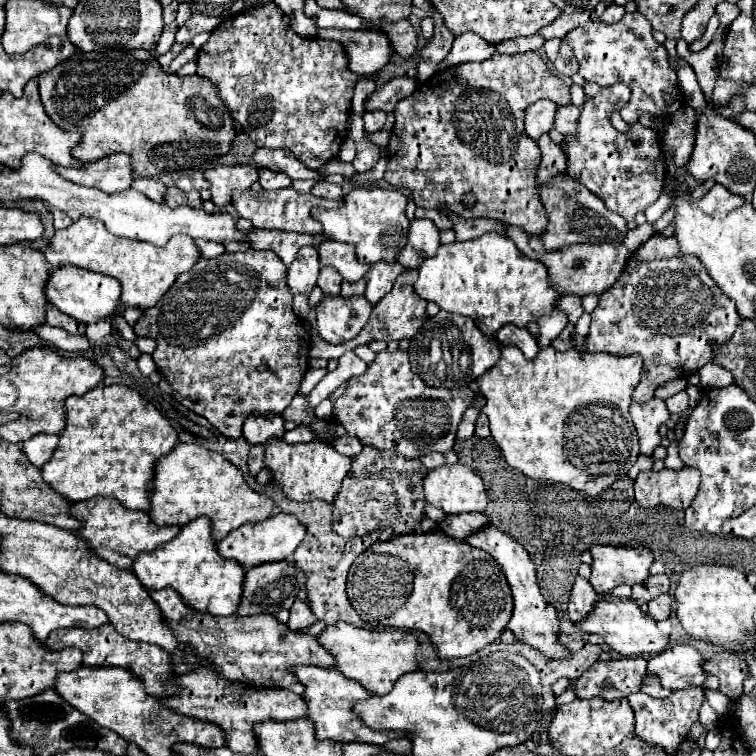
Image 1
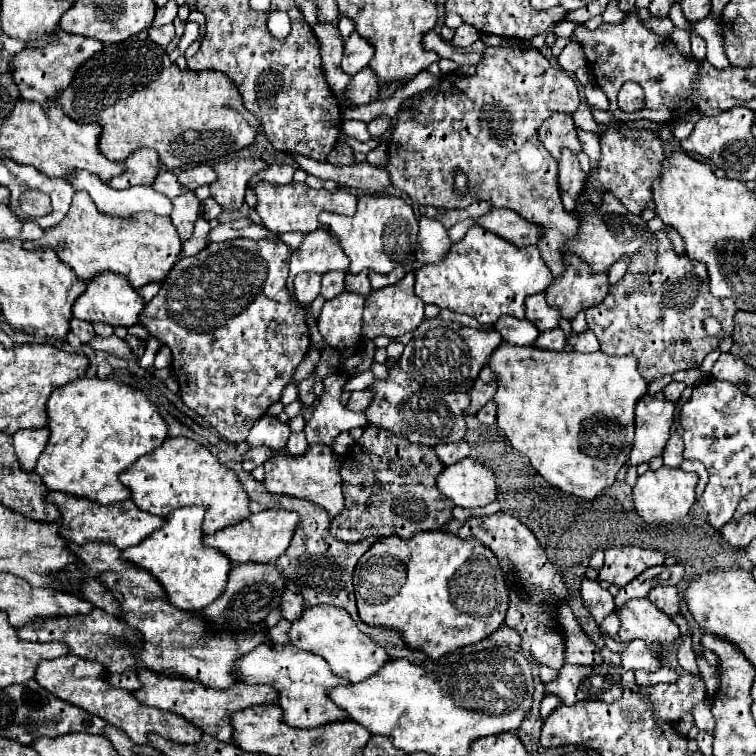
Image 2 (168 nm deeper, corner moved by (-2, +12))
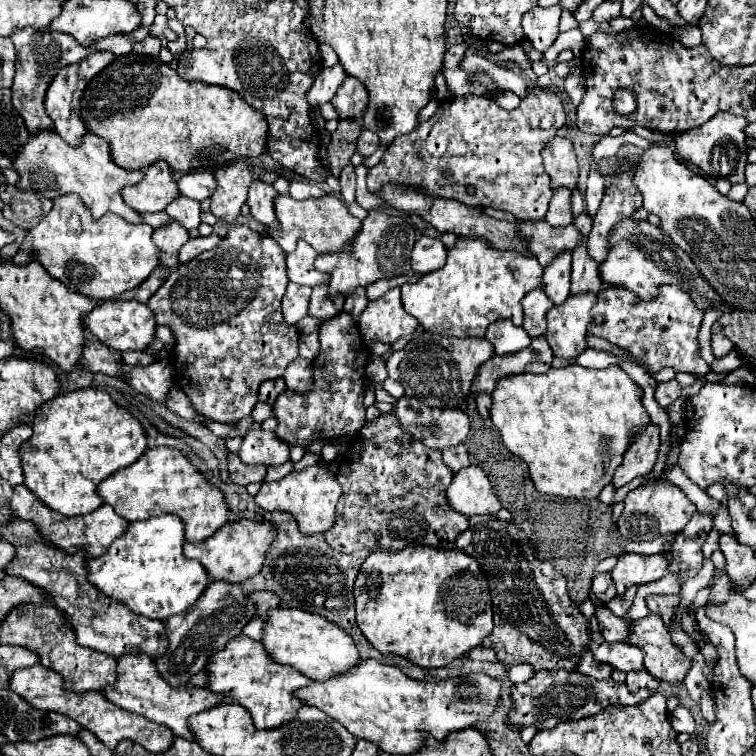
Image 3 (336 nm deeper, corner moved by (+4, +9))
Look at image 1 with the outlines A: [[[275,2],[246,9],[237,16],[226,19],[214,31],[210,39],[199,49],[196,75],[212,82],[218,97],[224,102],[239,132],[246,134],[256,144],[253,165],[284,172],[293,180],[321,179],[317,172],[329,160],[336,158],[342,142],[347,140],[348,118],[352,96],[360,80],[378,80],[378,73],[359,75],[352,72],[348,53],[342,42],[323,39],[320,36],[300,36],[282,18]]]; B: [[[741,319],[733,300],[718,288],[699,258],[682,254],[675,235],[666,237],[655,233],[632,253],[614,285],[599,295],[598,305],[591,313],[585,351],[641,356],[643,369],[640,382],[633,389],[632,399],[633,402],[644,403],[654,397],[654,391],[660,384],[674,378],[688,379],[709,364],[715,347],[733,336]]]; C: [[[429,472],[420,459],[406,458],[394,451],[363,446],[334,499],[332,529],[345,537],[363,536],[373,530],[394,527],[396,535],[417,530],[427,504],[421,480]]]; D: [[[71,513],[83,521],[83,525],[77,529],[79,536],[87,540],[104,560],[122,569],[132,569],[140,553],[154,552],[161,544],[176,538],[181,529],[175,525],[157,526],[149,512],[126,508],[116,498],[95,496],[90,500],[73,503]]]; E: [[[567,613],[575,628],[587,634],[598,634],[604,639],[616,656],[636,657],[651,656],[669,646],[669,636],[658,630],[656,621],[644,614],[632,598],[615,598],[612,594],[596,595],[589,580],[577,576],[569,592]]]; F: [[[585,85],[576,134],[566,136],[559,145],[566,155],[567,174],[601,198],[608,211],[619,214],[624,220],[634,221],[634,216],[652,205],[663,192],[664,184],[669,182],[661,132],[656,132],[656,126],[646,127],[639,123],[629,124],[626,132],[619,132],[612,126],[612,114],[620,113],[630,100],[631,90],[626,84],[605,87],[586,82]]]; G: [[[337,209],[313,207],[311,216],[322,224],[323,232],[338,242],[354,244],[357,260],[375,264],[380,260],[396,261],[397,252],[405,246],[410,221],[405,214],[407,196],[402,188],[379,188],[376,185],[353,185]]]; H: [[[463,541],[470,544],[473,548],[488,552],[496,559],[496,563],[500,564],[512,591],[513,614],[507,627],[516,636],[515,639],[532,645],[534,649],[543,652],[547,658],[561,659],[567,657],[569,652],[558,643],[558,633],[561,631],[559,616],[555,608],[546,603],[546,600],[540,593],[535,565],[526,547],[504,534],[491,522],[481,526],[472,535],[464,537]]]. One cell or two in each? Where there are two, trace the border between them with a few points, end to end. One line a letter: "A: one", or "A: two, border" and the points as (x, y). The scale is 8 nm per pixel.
A: two, border (256, 147), (287, 147), (305, 166), (316, 171)
B: one
C: one
D: one
E: two, border (600, 596), (595, 601), (592, 609), (584, 617), (573, 622)
F: one
G: one
H: one

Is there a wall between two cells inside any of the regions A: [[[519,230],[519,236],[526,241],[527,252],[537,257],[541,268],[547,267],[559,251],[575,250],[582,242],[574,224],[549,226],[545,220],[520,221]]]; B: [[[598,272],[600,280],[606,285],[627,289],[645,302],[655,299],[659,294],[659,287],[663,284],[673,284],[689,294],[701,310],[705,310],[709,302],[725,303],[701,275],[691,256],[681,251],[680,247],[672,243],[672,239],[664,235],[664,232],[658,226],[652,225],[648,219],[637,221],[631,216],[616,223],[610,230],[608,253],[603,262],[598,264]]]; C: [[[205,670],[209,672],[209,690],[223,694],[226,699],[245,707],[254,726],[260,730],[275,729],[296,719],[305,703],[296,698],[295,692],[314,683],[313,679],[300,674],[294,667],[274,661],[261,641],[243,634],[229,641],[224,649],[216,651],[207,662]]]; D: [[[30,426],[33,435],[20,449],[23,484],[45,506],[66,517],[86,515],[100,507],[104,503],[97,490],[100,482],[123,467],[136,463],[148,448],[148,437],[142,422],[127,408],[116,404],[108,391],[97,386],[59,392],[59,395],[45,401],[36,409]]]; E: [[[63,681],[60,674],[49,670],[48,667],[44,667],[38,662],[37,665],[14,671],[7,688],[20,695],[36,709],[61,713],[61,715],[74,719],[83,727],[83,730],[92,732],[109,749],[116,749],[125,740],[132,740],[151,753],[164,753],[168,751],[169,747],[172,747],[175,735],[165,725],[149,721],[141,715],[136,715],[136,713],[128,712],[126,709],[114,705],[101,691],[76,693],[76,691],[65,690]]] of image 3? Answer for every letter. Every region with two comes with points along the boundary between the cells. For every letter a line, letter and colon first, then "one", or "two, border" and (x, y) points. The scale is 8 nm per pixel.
A: one
B: one
C: one
D: one
E: one

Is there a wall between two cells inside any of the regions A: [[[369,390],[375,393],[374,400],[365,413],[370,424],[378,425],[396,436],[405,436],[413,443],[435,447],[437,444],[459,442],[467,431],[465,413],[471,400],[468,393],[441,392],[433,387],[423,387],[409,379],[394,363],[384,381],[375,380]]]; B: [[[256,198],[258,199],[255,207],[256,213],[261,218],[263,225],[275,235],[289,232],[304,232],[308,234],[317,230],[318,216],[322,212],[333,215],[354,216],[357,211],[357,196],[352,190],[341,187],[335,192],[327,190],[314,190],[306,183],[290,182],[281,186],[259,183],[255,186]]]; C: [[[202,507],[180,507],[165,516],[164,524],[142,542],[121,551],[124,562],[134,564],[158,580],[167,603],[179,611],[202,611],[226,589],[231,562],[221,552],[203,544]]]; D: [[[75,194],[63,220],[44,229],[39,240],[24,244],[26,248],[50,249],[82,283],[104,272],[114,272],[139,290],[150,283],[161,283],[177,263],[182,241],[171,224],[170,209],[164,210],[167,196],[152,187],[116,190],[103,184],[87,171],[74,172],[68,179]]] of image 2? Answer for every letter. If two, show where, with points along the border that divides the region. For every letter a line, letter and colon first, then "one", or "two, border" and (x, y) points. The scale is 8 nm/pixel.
A: one
B: one
C: one
D: two, border (75, 191), (83, 189), (101, 211), (121, 217), (129, 217), (140, 211), (168, 215)

